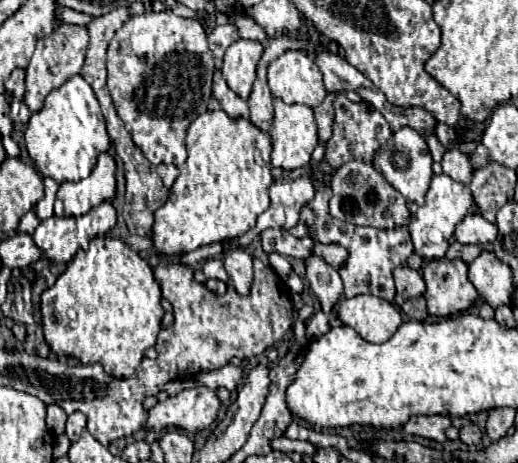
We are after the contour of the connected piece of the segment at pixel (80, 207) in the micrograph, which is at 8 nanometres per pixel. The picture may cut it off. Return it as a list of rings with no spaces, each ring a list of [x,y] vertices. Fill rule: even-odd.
[[[107,153],[99,155],[87,179],[77,183],[61,183],[55,199],[57,217],[85,215],[89,209],[115,197],[115,161]]]

